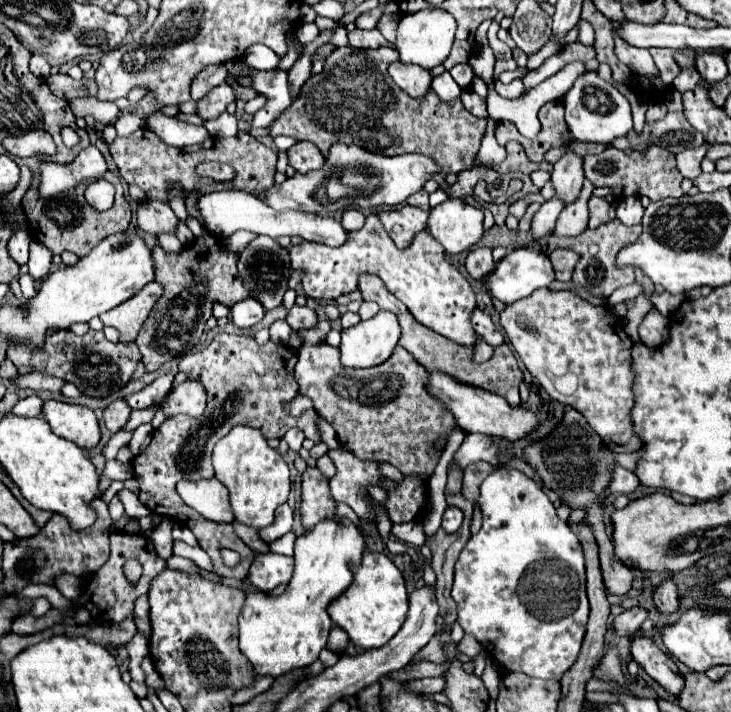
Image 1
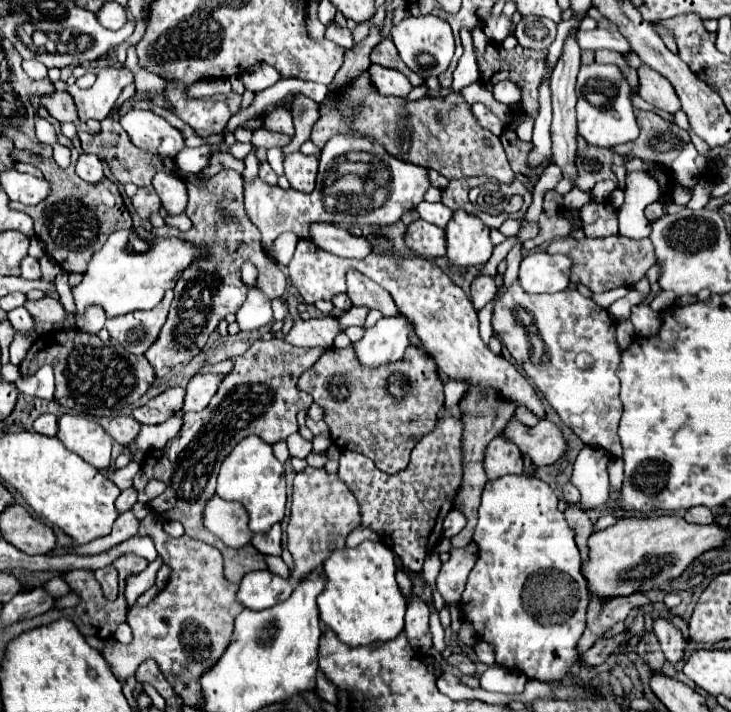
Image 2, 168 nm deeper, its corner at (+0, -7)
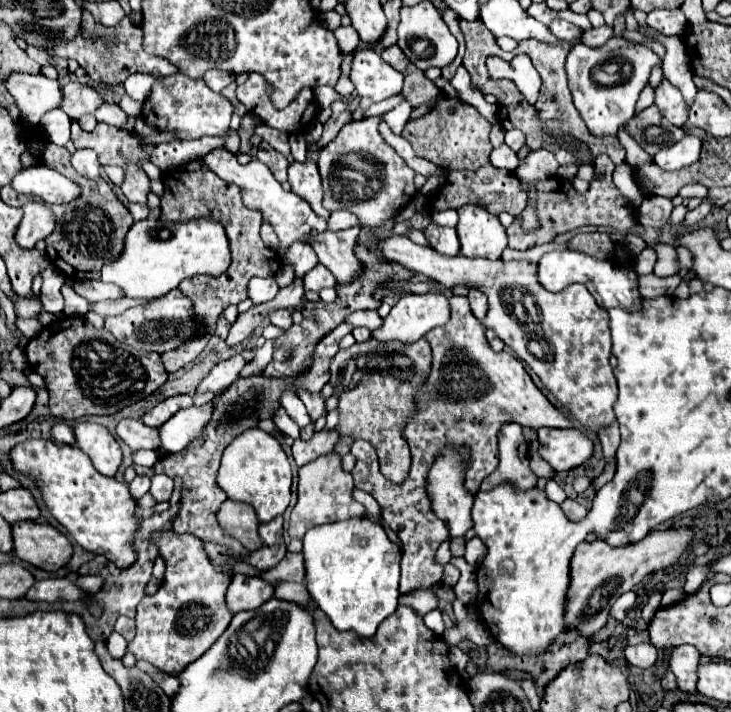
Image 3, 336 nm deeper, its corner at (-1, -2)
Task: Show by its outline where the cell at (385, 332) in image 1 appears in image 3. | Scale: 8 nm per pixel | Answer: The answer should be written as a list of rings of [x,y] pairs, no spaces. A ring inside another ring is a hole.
[[[429,290],[425,294],[405,294],[393,306],[391,314],[383,320],[383,326],[373,332],[373,338],[377,338],[379,342],[391,342],[391,340],[415,342],[417,338],[425,336],[431,328],[447,324],[449,316],[451,316],[451,306],[449,306],[449,300],[445,294],[441,294],[437,290]]]

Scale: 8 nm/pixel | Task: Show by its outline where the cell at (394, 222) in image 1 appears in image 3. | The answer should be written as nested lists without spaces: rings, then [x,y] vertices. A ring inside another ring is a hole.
[[[431,222],[425,228],[425,234],[427,234],[427,240],[429,240],[433,250],[437,250],[445,256],[457,256],[459,254],[461,244],[459,244],[455,228],[443,228],[443,226],[437,226]]]

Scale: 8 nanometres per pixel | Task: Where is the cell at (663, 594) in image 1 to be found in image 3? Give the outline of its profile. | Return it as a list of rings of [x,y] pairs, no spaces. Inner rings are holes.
[[[679,646],[671,654],[671,672],[677,678],[677,688],[689,694],[697,692],[697,666],[701,654],[693,646]]]

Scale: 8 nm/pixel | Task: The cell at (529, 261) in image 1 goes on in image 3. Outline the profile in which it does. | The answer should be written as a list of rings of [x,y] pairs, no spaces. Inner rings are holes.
[[[565,250],[565,252],[549,252],[539,260],[539,282],[551,290],[559,292],[567,288],[569,284],[581,282],[589,288],[597,304],[605,310],[609,308],[623,308],[623,310],[639,310],[641,300],[639,300],[638,275],[629,268],[621,266],[613,260],[601,260],[583,252],[575,250]],[[637,292],[637,294],[635,294]]]

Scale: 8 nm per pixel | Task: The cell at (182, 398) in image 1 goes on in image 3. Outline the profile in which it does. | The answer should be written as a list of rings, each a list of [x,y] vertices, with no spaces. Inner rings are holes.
[[[241,354],[229,358],[229,360],[223,360],[219,362],[199,384],[197,392],[203,394],[203,392],[213,392],[213,394],[221,394],[221,390],[227,390],[237,378],[239,378],[239,372],[243,370],[245,366],[245,358]]]

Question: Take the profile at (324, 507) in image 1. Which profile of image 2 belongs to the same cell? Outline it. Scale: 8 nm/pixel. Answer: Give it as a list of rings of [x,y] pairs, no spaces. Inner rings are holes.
[[[306,467],[294,477],[292,513],[288,523],[288,549],[294,555],[294,579],[304,579],[308,573],[322,567],[332,551],[344,547],[344,539],[360,523],[360,509],[338,475],[328,475],[324,469]]]

